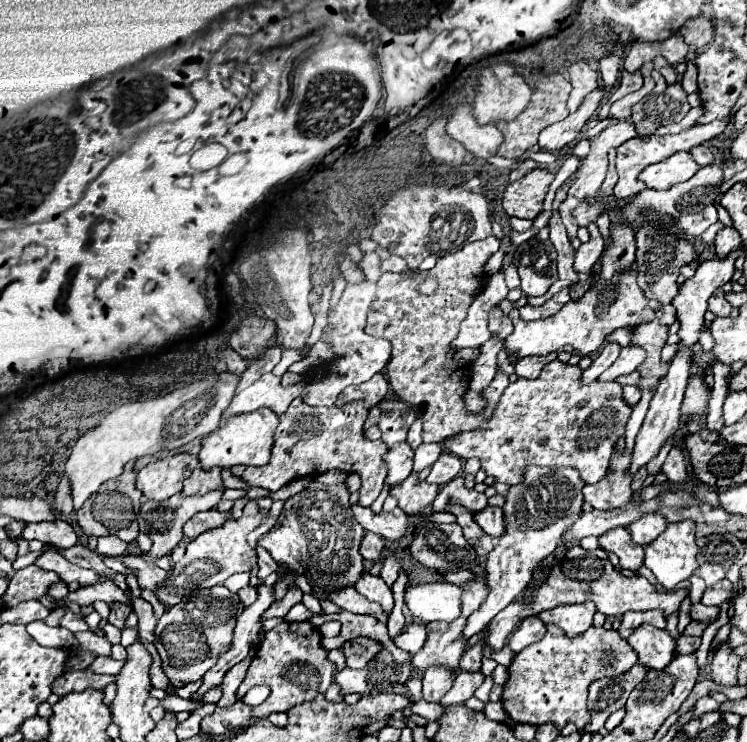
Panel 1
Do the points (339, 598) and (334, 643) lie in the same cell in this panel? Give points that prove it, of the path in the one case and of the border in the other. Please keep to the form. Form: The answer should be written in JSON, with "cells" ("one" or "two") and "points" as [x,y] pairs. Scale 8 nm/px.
{"cells":"two","points":[[342,610],[347,610],[348,612],[353,612],[354,614],[372,615],[375,616],[382,623],[386,623]]}

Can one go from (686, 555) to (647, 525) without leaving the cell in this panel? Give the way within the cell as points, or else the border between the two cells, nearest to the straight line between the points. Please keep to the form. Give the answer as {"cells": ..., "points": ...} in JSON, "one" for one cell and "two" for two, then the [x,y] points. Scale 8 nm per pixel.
{"cells":"two","points":[[644,548],[648,544],[651,544],[654,540],[656,540],[656,538],[662,532],[664,532],[666,526],[669,523]]}

